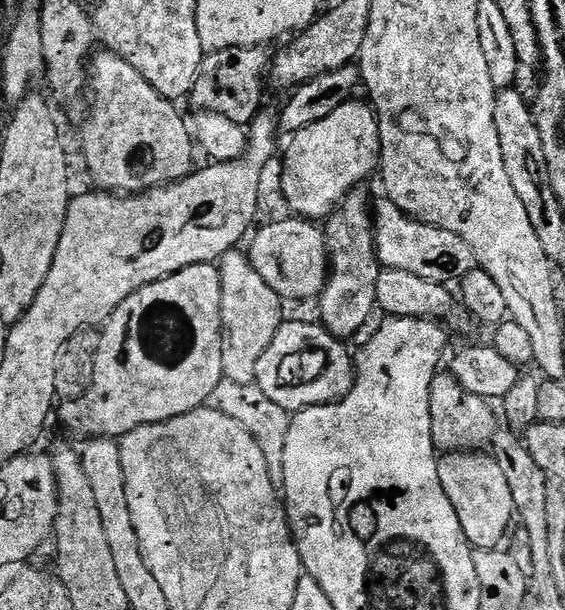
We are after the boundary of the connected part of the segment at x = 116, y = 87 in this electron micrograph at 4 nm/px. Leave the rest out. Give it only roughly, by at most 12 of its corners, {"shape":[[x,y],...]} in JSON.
{"shape":[[122,56],[86,66],[84,162],[99,189],[187,178],[194,139]]}

